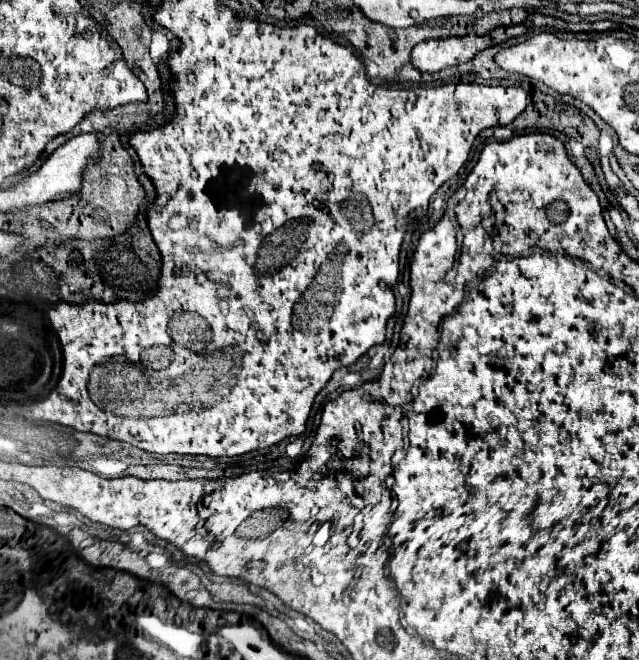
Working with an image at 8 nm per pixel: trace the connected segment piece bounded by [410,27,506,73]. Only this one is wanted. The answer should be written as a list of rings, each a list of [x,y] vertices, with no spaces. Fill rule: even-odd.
[[[500,27],[488,35],[464,35],[464,37],[446,37],[446,39],[430,39],[422,41],[412,49],[410,63],[418,71],[436,73],[452,65],[468,63],[478,51],[500,45],[506,41],[506,29]]]

